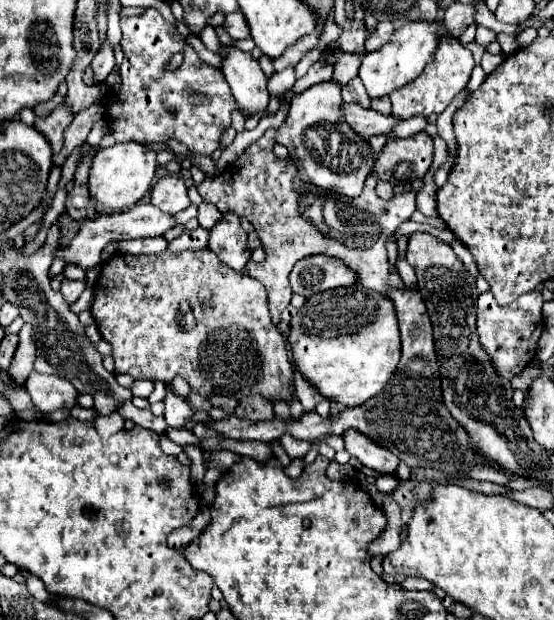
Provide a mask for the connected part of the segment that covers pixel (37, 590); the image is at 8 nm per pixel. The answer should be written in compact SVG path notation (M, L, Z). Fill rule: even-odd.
M19 569L19 573L25 577L25 585L27 585L27 591L37 599L37 601L43 601L43 603L47 603L49 599L53 599L53 595L49 595L47 591L45 591L45 587L43 587L43 583L39 581L39 579L35 579L35 575L27 575L25 573L25 569Z

